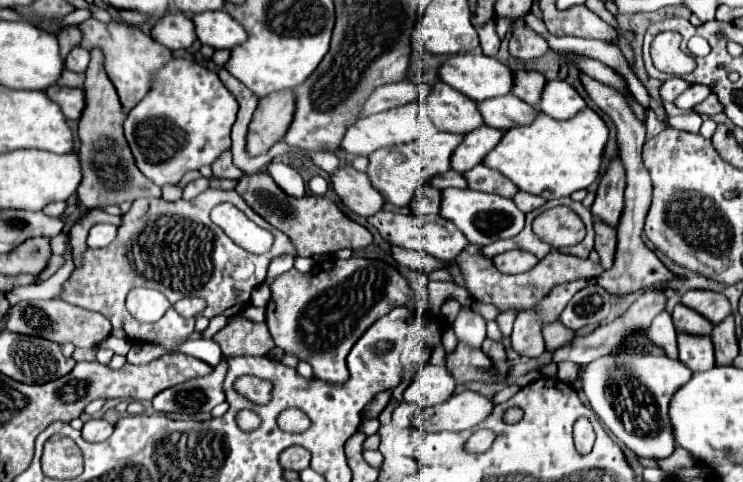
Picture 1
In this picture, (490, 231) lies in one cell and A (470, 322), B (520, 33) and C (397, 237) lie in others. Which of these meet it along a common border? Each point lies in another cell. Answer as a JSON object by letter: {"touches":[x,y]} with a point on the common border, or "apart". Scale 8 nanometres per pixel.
{"A":"apart","B":"apart","C":{"touches":[455,226]}}

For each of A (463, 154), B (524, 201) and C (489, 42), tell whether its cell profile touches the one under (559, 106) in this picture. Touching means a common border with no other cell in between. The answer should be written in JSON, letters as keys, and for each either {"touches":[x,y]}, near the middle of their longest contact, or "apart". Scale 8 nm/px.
{"A":"apart","B":"apart","C":"apart"}

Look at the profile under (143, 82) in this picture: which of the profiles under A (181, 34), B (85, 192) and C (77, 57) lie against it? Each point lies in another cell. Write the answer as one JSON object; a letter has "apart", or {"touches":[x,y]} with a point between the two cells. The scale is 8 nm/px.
{"A":{"touches":[161,44]},"B":{"touches":[109,79]},"C":{"touches":[84,48]}}

